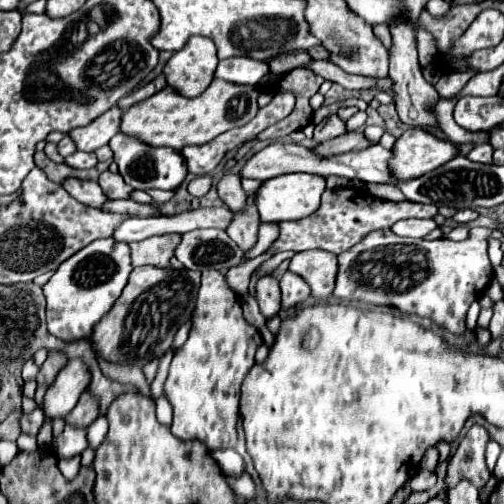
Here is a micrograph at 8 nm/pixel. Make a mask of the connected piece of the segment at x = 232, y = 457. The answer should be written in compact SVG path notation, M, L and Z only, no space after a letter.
M222 449L222 451L212 451L210 455L216 461L216 465L222 467L222 471L226 475L238 475L238 473L242 473L242 457L236 451Z

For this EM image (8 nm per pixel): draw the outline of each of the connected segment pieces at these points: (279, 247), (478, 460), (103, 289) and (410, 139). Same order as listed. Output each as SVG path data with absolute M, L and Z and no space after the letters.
M352 187L342 189L326 189L322 195L322 205L314 215L302 217L298 221L282 221L280 223L280 237L272 243L268 253L274 251L306 251L306 249L324 249L330 253L340 255L342 251L350 249L354 243L362 241L362 237L376 229L392 227L400 219L408 217L434 217L438 209L434 205L422 205L422 203L394 203L384 201L378 197L372 197L368 193L358 193Z
M474 425L468 435L460 441L458 451L450 459L446 483L448 487L456 485L460 479L468 479L474 483L474 487L484 487L490 479L490 471L484 463L484 451L488 443L488 433L484 427Z
M98 239L82 247L82 251L66 259L44 285L48 331L64 341L90 337L94 325L110 311L114 301L120 297L130 271L132 263L128 243L116 239Z
M420 127L408 129L392 147L390 173L396 181L418 179L456 155L456 147L448 139L434 137Z

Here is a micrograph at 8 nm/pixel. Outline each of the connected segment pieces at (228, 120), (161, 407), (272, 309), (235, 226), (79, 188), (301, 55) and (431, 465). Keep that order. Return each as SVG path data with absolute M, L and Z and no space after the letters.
M214 79L202 95L190 99L180 95L168 85L156 95L148 97L146 101L132 105L122 115L120 129L124 135L138 137L154 147L172 147L180 151L186 145L204 145L214 137L252 121L254 115L258 113L256 101L260 91L262 91L260 85L236 85L236 83L226 83L224 79Z
M160 397L156 401L156 417L158 417L158 421L162 425L170 427L170 423L172 423L172 407L170 407L170 403L168 403L166 397Z
M262 277L256 285L256 301L260 313L268 319L280 311L280 287L274 277Z
M250 195L246 211L244 213L236 213L234 221L226 229L226 233L230 235L230 239L234 239L238 243L238 247L244 251L242 263L248 261L246 253L256 245L258 225L260 225L260 217L258 217L258 211L256 211L256 205L254 205L254 195Z
M66 179L66 183L62 183L62 187L80 203L84 203L86 207L94 207L100 209L102 203L106 203L106 195L102 193L102 189L98 187L96 181L82 181L82 179Z
M294 51L277 55L268 61L269 73L283 75L292 69L304 67L312 61L312 57L306 51Z
M430 447L426 450L424 457L420 461L419 468L429 471L435 471L437 464L439 463L439 453L435 447Z

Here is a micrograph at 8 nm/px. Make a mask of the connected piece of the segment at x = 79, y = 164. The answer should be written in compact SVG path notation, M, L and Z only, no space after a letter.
M76 151L74 155L66 157L66 165L74 167L74 169L92 169L96 165L96 155L94 153L80 153Z

